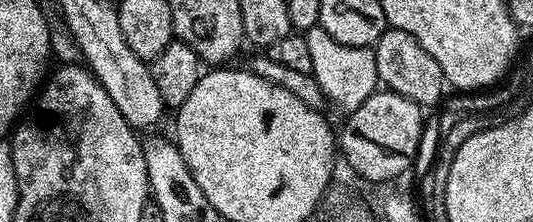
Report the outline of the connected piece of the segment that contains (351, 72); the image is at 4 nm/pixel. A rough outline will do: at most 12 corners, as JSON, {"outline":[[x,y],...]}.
{"outline":[[303,33],[329,105],[353,112],[380,84],[372,48]]}

